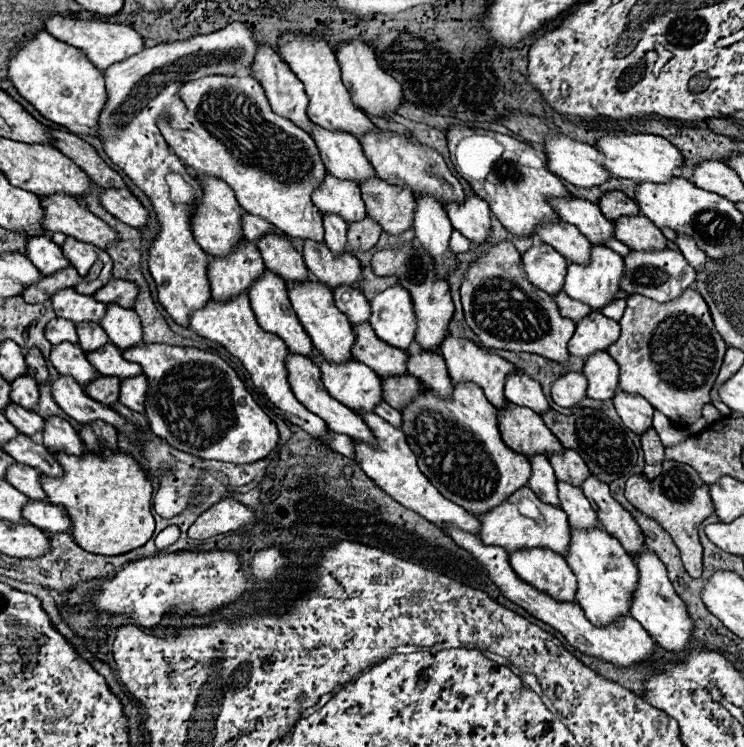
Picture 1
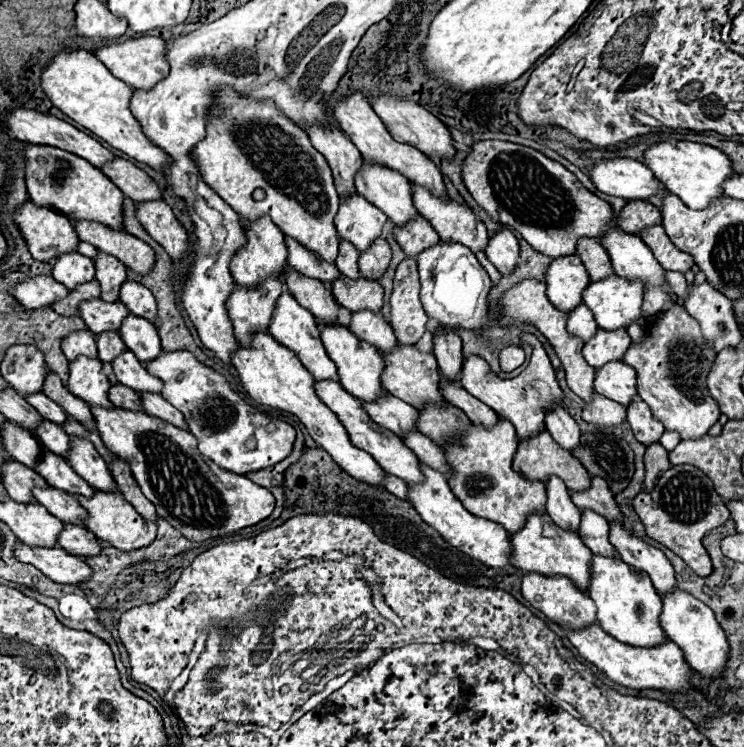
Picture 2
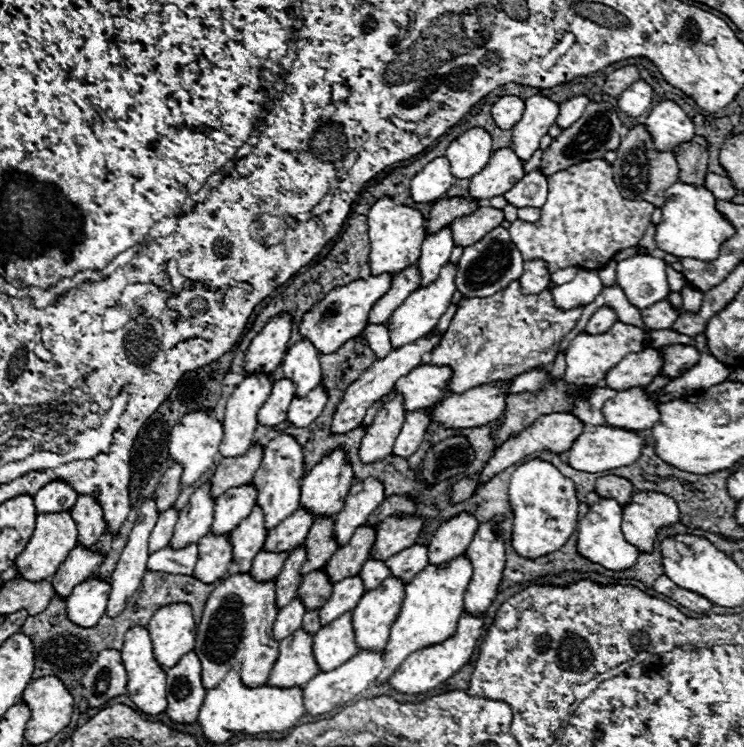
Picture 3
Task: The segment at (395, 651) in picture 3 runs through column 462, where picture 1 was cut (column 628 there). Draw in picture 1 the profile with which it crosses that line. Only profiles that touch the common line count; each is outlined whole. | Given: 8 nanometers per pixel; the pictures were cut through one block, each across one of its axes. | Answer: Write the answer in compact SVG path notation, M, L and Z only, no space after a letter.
M570 528L570 544L564 558L578 580L576 602L592 624L606 626L628 614L630 596L638 582L638 568L632 562L632 556L624 552L622 544L614 536L602 528Z

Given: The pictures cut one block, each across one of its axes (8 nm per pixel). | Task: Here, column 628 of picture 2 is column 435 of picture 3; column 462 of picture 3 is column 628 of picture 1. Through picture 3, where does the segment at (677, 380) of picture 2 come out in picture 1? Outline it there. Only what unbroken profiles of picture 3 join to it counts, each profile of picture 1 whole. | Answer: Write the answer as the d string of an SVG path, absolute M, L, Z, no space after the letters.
M686 288L668 304L658 304L646 296L630 296L620 326L620 338L606 348L618 364L620 390L644 396L672 422L690 426L698 420L702 406L710 402L710 390L728 348L716 332L702 296L692 288Z

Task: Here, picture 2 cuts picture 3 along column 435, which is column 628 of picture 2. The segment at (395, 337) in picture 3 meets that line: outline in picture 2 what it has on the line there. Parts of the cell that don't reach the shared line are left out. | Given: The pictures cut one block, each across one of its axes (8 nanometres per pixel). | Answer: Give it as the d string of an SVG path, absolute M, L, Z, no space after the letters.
M616 274L608 280L590 282L582 294L582 302L594 312L602 330L628 328L644 318L642 282L626 280Z

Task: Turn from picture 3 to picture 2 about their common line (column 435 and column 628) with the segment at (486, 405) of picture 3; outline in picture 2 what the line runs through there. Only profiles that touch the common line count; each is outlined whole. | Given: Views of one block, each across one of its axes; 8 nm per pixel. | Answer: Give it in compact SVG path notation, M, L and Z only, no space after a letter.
M636 400L628 406L628 424L636 440L646 446L650 446L652 442L658 442L660 436L664 434L664 426L652 416L650 408L642 400Z

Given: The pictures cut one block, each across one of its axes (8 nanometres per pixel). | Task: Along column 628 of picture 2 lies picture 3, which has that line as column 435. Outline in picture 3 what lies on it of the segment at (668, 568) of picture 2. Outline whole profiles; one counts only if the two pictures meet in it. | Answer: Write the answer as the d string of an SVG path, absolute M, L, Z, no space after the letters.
M460 514L448 522L444 522L432 536L428 544L428 560L430 564L444 564L464 554L472 536L478 530L478 522L470 514Z

